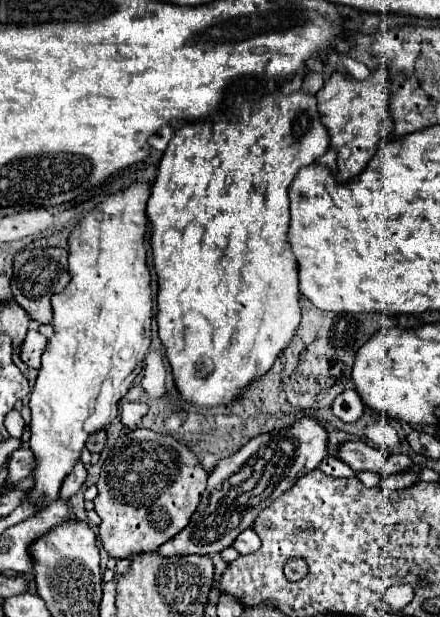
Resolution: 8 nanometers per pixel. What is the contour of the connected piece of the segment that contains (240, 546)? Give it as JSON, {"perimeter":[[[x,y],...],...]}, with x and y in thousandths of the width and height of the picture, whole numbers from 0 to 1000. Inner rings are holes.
{"perimeter":[[[557,857],[557,861],[530,877],[530,887],[534,887],[548,900],[561,900],[561,896],[584,893],[589,883],[593,883],[593,877],[589,877],[589,870],[584,870],[584,864],[580,864],[575,857]]]}

